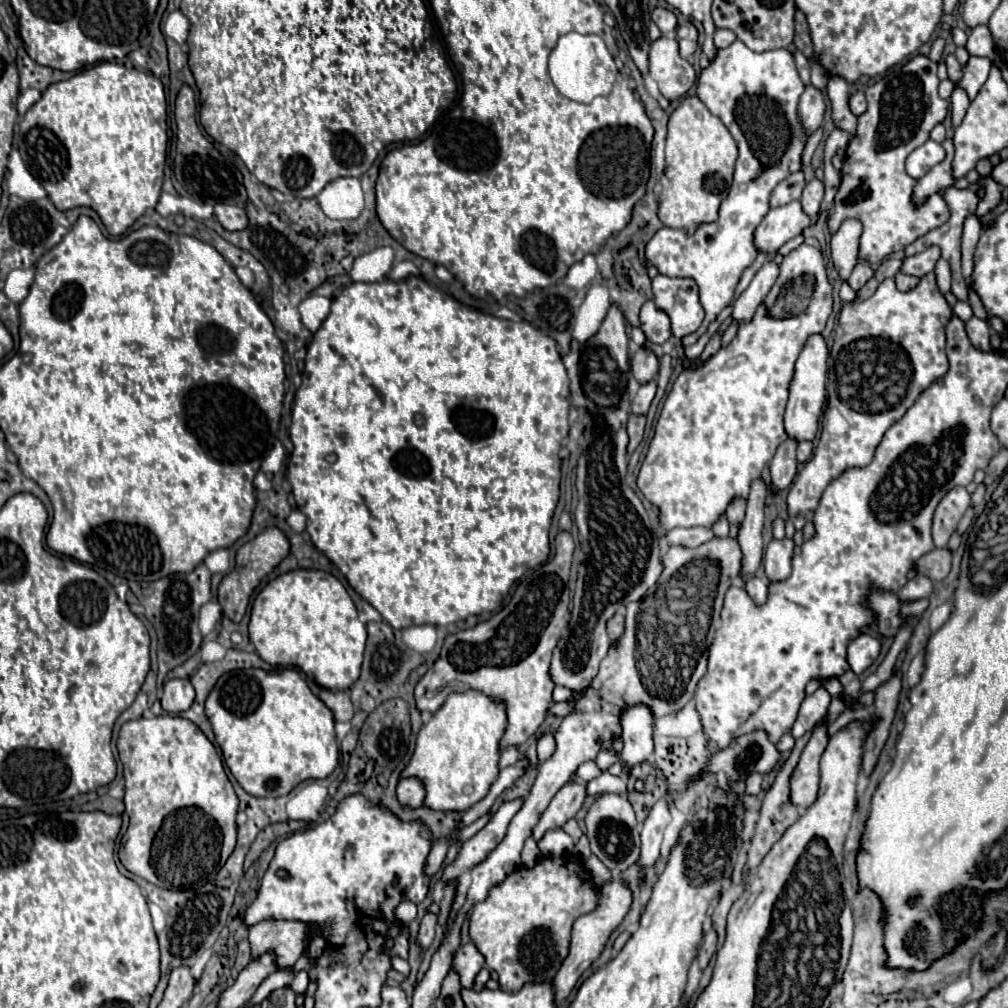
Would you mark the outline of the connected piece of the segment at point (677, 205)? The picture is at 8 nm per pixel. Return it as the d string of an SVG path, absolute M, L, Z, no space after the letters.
M685 96L681 100L669 116L667 128L665 174L659 180L659 220L669 228L683 228L693 234L701 222L717 220L719 204L725 200L733 180L737 142L725 124L713 116L697 96Z

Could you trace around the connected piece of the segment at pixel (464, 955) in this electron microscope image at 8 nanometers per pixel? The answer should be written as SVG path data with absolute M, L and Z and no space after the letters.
M469 942L469 944L461 946L461 948L455 952L451 970L455 970L455 972L459 974L459 980L461 980L461 986L463 986L463 988L471 988L473 982L475 982L475 976L477 976L477 972L481 970L483 964L485 964L483 956L481 956L479 950Z

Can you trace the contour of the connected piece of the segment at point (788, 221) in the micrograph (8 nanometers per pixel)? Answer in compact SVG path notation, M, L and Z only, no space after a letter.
M797 200L779 208L771 208L757 226L753 244L757 244L757 252L777 252L787 240L799 236L809 222L809 216L801 210Z

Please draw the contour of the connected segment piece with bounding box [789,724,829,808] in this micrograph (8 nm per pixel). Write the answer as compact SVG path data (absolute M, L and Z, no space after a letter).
M825 724L815 726L813 736L807 742L805 750L801 752L801 760L795 766L795 770L791 774L791 780L789 780L789 786L791 786L789 800L795 806L809 808L817 800L817 792L819 792L819 760L821 760L821 754L825 750L825 746L827 746L827 740L829 740L827 726Z

